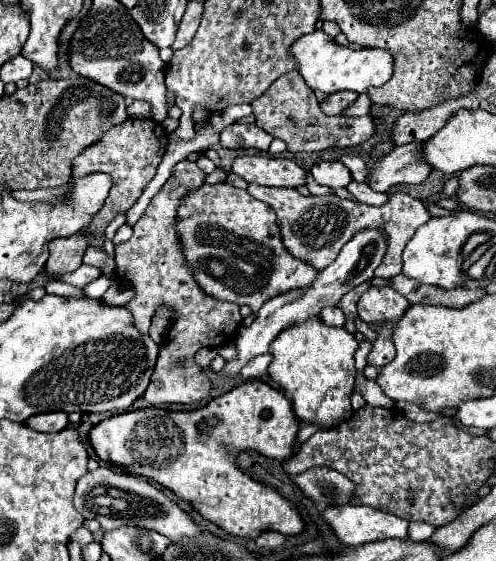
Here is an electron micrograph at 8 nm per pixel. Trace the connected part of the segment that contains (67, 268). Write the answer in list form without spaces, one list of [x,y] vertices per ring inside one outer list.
[[[81,234],[67,236],[67,238],[55,238],[49,244],[49,260],[45,264],[47,276],[61,276],[77,270],[81,266],[83,252],[87,248],[87,242]]]

